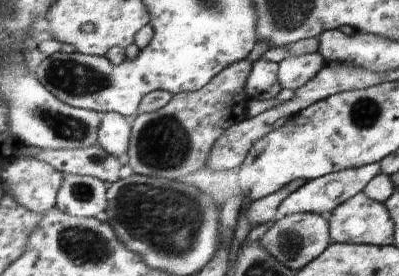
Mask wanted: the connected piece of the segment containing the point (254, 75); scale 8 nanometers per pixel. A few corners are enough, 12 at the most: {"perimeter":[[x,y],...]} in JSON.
{"perimeter":[[260,58],[246,83],[249,99],[281,91],[277,62]]}

